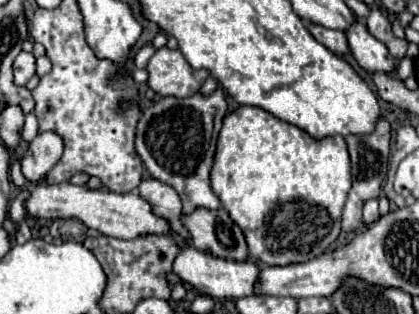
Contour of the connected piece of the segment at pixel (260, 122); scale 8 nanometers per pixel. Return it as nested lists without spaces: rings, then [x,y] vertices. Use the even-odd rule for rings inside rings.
[[[240,105],[222,121],[210,181],[222,207],[242,229],[254,259],[266,265],[304,263],[322,255],[340,235],[340,217],[350,191],[350,157],[340,135],[316,139],[260,107]]]

